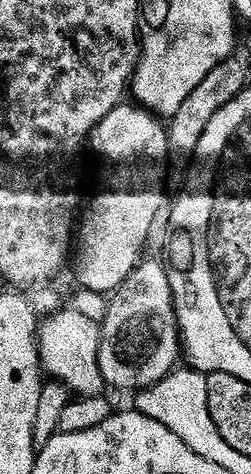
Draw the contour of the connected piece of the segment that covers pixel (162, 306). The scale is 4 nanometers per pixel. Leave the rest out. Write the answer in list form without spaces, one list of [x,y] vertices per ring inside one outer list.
[[[141,260],[136,270],[120,284],[114,296],[109,300],[109,311],[103,324],[100,325],[101,343],[98,347],[98,367],[100,368],[105,386],[116,389],[150,389],[164,380],[169,373],[177,368],[182,357],[182,342],[180,339],[180,324],[176,318],[174,295],[170,291],[170,279],[163,260]]]

